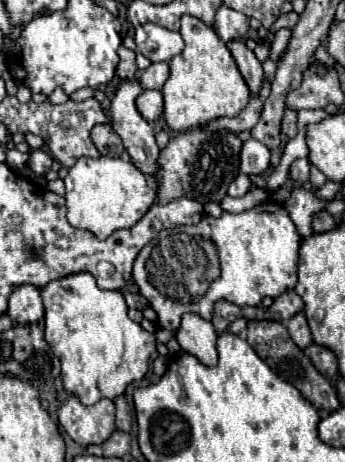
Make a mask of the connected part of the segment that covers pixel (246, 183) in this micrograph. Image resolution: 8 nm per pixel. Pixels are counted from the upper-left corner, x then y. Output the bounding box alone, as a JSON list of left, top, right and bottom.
[228,173,250,197]

